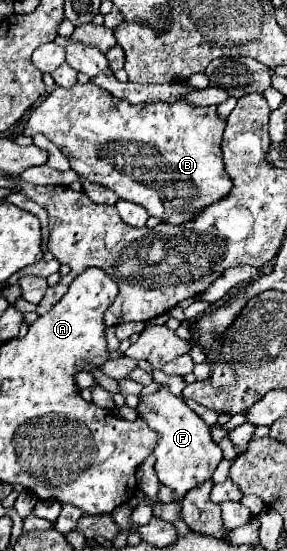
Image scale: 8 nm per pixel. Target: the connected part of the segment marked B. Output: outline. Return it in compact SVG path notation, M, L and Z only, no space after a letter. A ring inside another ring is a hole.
M77 83L71 89L55 87L43 103L39 103L25 125L25 135L41 133L55 143L69 159L71 169L91 183L109 187L121 199L143 205L163 223L183 225L209 205L231 193L231 179L225 173L221 157L221 135L225 121L217 117L217 107L191 107L177 103L139 103L131 105L105 93L95 83Z

